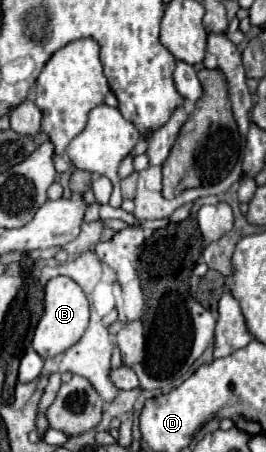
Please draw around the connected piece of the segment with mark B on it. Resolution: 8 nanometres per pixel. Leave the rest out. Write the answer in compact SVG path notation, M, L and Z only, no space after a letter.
M56 276L48 280L46 284L46 300L44 300L44 314L36 326L32 346L42 358L52 358L64 350L68 350L72 344L80 340L88 326L88 298L84 290L68 276Z

